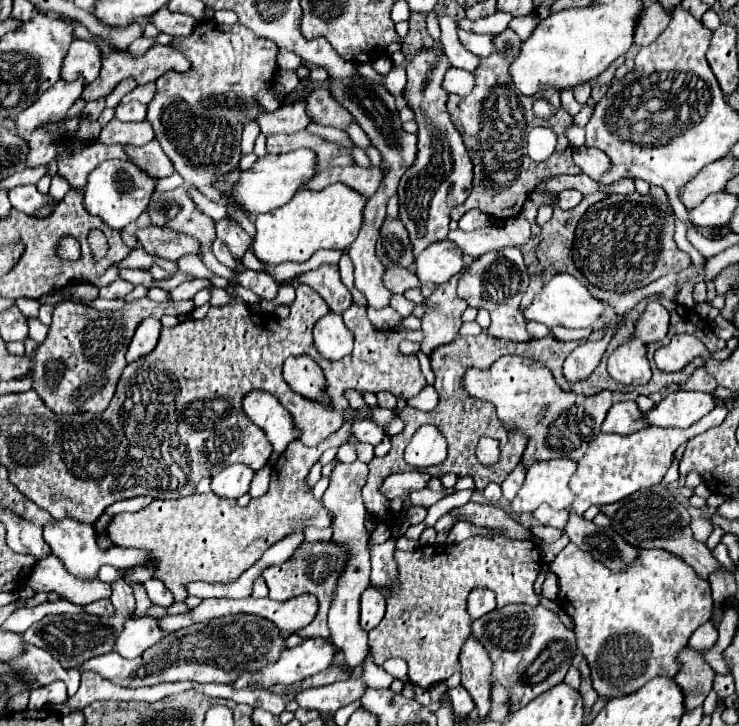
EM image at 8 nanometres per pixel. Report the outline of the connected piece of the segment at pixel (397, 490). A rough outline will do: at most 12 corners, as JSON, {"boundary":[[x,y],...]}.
{"boundary":[[419,470],[385,478],[387,498],[409,496],[427,488],[431,476]]}

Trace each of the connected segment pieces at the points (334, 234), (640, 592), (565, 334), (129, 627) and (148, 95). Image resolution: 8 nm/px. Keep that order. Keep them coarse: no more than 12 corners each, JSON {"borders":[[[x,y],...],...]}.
{"borders":[[[341,182],[301,188],[257,216],[255,256],[305,262],[345,250],[367,198]],[[571,542],[557,602],[605,698],[675,676],[709,582],[667,550]],[[563,326],[551,328],[551,334],[561,340],[587,338],[593,328],[571,330]],[[131,618],[113,650],[135,658],[165,638],[157,618]],[[155,84],[137,86],[123,102],[139,100],[147,104],[155,94]]]}

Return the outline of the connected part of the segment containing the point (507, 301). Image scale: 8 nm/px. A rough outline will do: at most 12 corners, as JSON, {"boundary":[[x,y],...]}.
{"boundary":[[519,248],[479,256],[457,294],[489,310],[489,336],[531,340],[519,314],[529,276]]}

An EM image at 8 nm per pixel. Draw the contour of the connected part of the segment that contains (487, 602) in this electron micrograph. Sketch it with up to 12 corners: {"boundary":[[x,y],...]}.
{"boundary":[[475,588],[467,598],[473,620],[495,608],[495,594]]}

